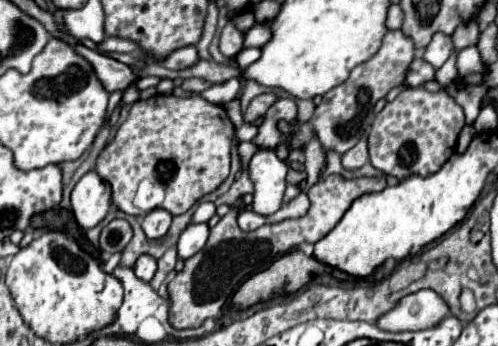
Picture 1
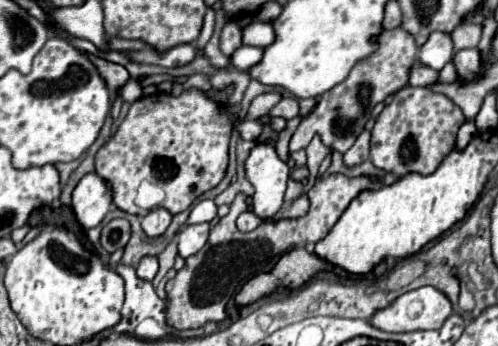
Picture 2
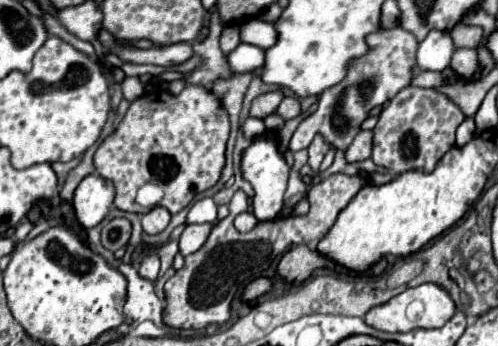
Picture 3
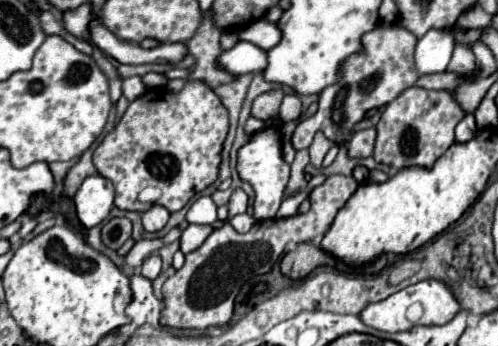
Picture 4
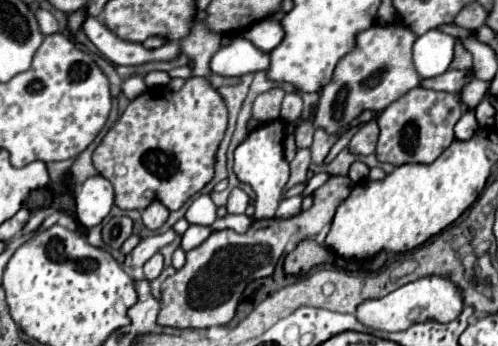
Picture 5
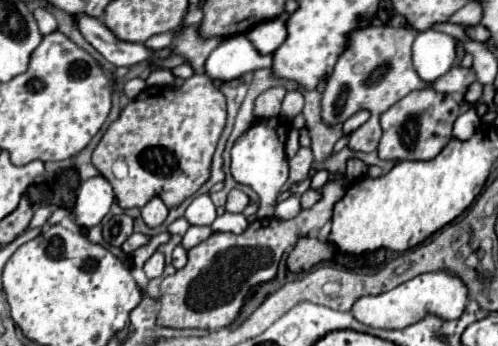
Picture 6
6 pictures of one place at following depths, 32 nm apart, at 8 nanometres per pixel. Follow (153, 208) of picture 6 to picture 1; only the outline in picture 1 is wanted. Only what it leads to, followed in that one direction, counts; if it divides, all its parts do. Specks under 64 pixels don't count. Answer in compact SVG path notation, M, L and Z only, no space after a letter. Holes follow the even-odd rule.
M156 208L148 212L146 218L142 220L142 230L150 240L158 240L166 236L166 232L170 230L170 224L172 224L172 214L162 208Z

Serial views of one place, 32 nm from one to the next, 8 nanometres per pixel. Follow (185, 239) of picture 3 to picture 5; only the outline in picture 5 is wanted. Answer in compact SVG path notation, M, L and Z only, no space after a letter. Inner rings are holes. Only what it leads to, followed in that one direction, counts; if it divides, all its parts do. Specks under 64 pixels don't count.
M190 226L184 234L182 234L182 250L184 252L190 252L190 250L194 250L194 248L198 248L208 236L212 234L212 228L210 226Z

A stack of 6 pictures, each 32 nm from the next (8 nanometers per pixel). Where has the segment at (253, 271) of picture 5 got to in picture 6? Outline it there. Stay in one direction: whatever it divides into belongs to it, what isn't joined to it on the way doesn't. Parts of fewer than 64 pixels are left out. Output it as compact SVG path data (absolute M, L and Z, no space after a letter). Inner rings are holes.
M336 178L336 180L328 180L322 188L320 188L320 200L308 208L302 210L296 218L292 220L278 220L278 218L262 218L262 220L254 220L242 234L232 234L232 232L214 232L208 240L204 240L202 244L198 244L196 248L188 250L188 264L182 270L176 270L174 276L166 276L160 284L160 312L158 312L158 326L170 326L170 328L224 328L230 326L242 304L244 298L248 294L248 290L254 284L272 280L276 276L276 268L280 264L280 258L284 256L284 250L288 246L294 246L300 238L304 236L314 236L320 232L320 228L332 220L334 214L334 206L338 200L344 198L346 194L346 186L348 180L346 178Z

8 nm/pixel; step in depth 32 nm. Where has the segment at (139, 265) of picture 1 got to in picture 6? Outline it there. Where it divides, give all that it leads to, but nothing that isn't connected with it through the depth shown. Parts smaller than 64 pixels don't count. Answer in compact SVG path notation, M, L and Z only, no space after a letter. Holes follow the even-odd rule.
M154 252L154 256L144 264L144 272L148 278L158 278L164 270L164 256L162 252Z

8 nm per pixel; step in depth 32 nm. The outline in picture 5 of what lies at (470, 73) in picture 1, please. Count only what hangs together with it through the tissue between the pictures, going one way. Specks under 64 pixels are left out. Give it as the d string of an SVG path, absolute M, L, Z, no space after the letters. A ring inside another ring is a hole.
M456 42L456 50L454 50L454 60L450 64L452 70L472 70L472 54L462 46L462 42Z

